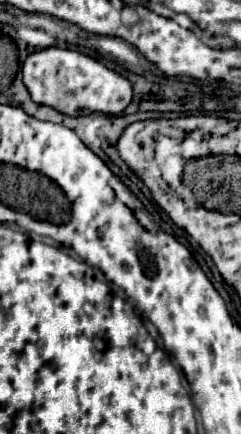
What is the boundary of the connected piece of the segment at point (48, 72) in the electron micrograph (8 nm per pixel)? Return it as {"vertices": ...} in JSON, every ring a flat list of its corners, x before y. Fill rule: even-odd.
{"vertices":[[59,47,35,51,25,59,21,73,23,83,35,103,49,105,65,115,77,115,81,109,119,115,131,103,131,83,125,77,77,51]]}

